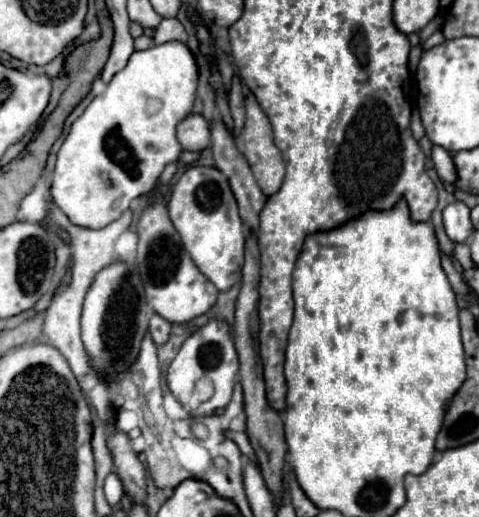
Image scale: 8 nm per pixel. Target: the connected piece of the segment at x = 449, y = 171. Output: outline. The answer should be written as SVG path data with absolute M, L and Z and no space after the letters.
M440 145L432 147L432 161L434 161L434 169L442 181L456 183L456 167L454 167L452 155L444 147L440 147Z

